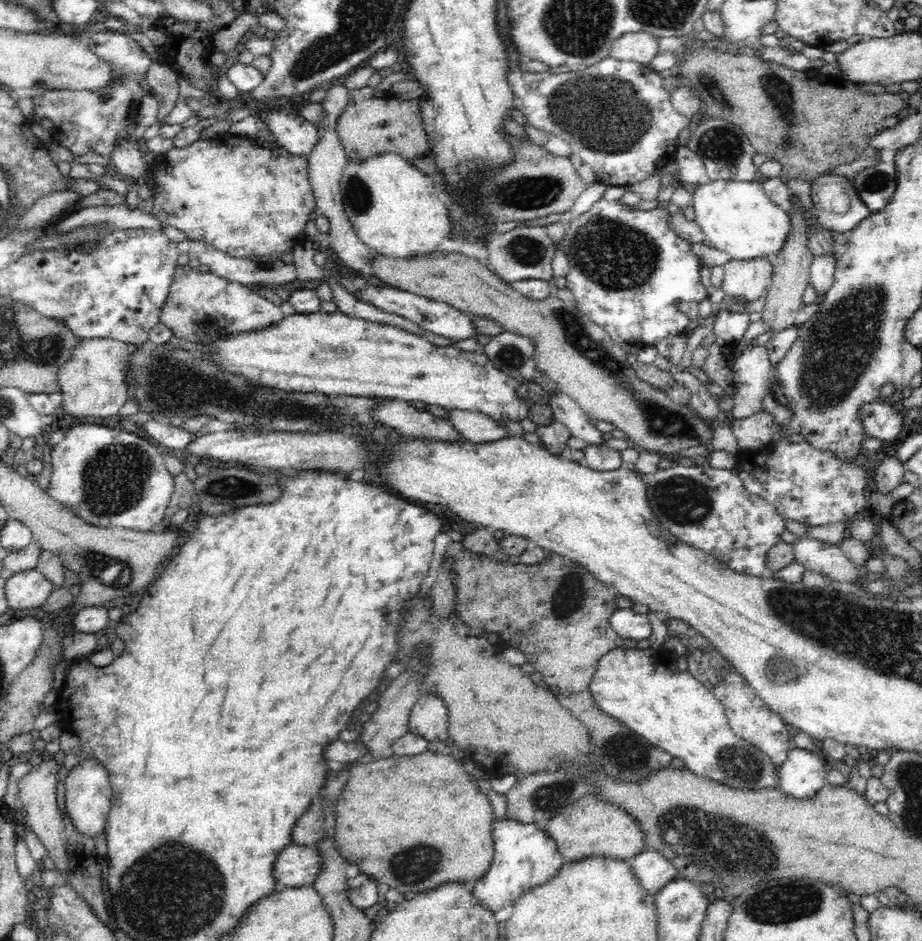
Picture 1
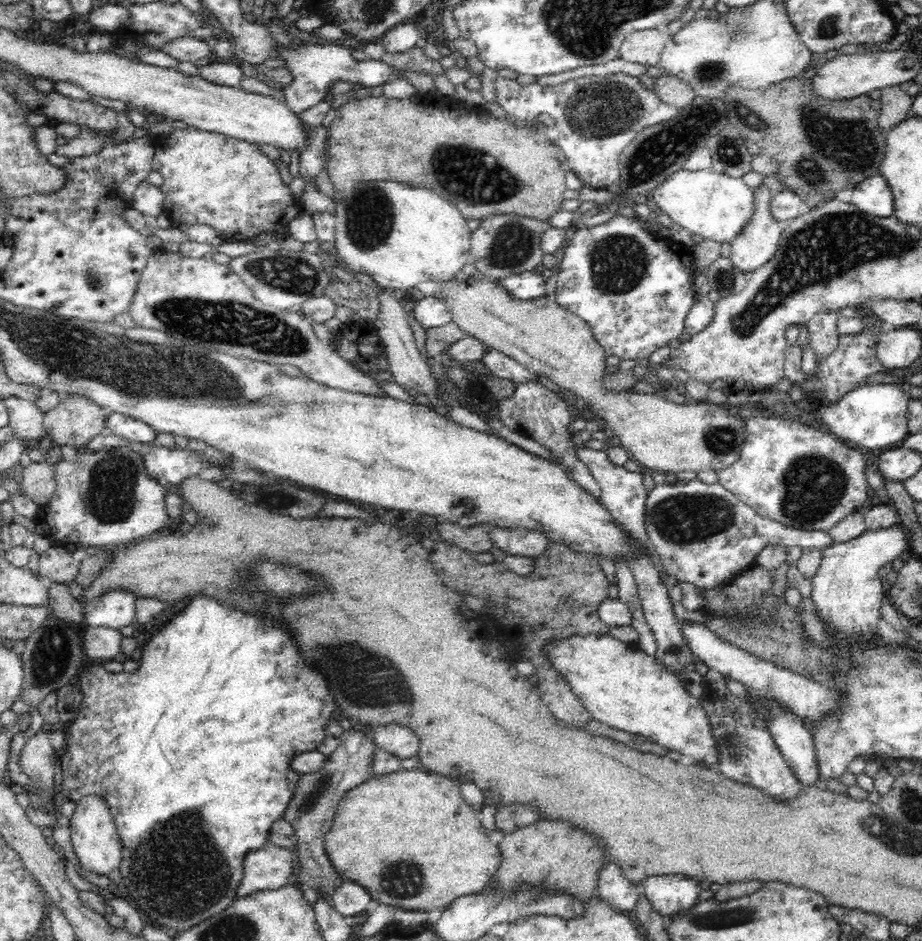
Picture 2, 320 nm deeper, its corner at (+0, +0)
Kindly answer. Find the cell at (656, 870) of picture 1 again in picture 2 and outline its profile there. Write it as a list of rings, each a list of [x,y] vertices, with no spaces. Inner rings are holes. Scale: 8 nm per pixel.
[[[610,863],[601,870],[598,876],[598,882],[595,890],[603,900],[609,900],[610,904],[616,906],[618,910],[627,910],[632,912],[633,908],[641,901],[643,892],[642,882],[633,882],[625,874],[625,868],[618,866],[616,863]]]

